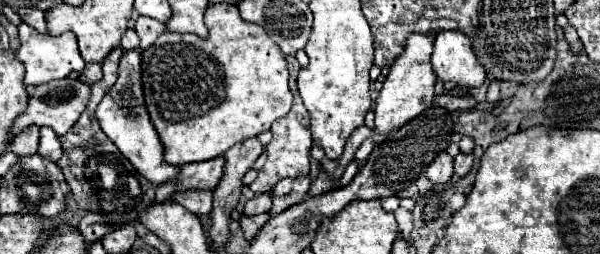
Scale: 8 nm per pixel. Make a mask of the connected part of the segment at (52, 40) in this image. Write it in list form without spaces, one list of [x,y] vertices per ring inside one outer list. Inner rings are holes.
[[[20,24],[18,26],[18,36],[20,36],[20,48],[16,52],[16,58],[24,64],[24,84],[44,84],[54,78],[66,78],[72,72],[82,72],[86,62],[82,60],[76,44],[74,34],[60,34],[60,36],[50,36],[50,34],[40,34],[34,30],[30,24]]]

